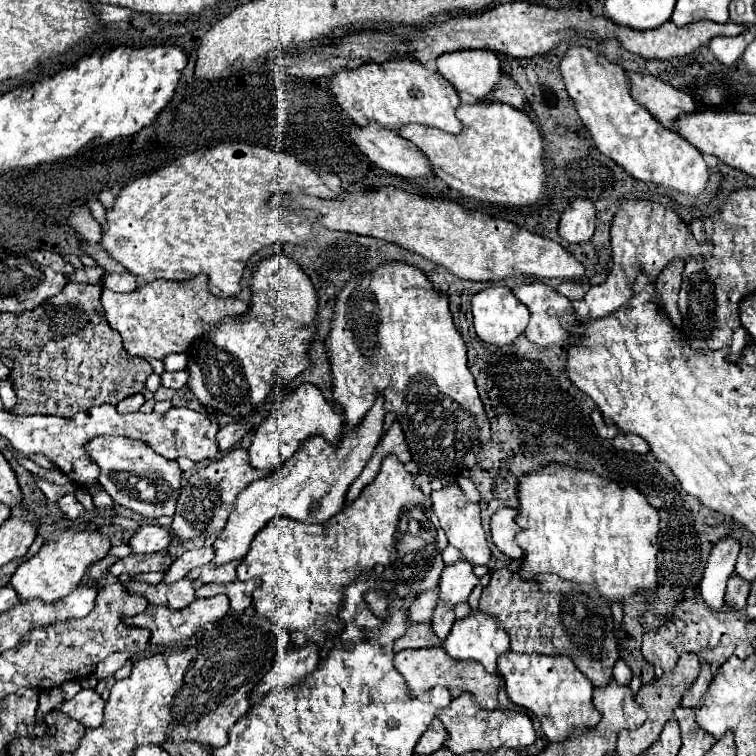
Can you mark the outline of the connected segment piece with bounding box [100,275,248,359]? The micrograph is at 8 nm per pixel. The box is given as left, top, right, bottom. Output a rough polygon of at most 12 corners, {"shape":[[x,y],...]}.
{"shape":[[208,277],[102,289],[108,325],[136,357],[184,353],[248,305]]}

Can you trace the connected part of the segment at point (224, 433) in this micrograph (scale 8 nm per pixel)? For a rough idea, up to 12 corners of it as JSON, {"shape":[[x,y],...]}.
{"shape":[[228,423],[218,431],[220,451],[232,449],[246,433],[244,423]]}

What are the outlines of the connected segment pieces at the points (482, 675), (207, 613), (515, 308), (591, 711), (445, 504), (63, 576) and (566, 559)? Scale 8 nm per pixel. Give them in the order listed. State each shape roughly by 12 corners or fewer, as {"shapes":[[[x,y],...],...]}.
{"shapes":[[[442,647],[402,649],[394,667],[416,697],[434,685],[498,707],[502,677]],[[226,595],[194,599],[184,611],[152,607],[124,617],[174,647],[230,609]],[[508,287],[472,299],[474,329],[492,345],[524,333],[530,311]],[[506,651],[512,703],[552,743],[596,725],[592,683],[564,655]],[[458,485],[432,491],[434,513],[468,563],[488,565],[480,505]],[[90,523],[58,529],[18,565],[20,599],[54,603],[110,551]],[[550,463],[518,479],[520,575],[656,589],[640,491]]]}

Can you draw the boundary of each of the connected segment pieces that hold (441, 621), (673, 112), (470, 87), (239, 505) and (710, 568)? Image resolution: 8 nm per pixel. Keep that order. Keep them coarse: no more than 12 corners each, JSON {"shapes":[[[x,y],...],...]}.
{"shapes":[[[438,603],[432,617],[434,633],[444,641],[454,623],[454,609]],[[626,71],[632,97],[668,129],[696,109],[688,93]],[[488,49],[444,53],[436,67],[458,91],[484,99],[500,79]],[[384,399],[336,447],[312,435],[240,491],[214,541],[244,559],[278,513],[326,523],[380,441]],[[740,541],[714,543],[700,593],[712,609],[724,607],[726,581]]]}

